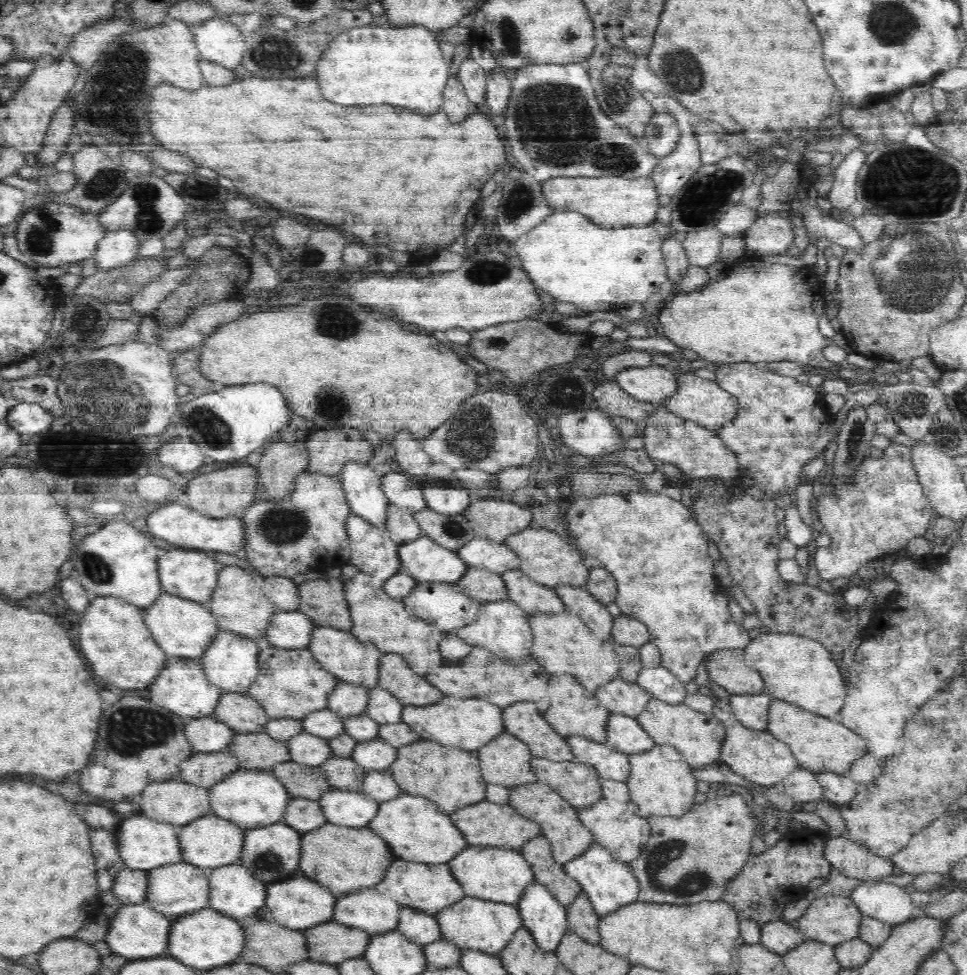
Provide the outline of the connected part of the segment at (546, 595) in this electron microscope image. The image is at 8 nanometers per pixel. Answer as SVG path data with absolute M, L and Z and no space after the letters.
M519 568L502 573L508 597L529 614L558 614L566 610L553 587L534 582Z

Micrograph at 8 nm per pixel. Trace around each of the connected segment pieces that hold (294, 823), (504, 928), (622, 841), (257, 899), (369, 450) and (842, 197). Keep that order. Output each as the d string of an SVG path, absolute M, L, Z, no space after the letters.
M292 798L283 814L282 822L298 832L310 832L326 824L327 820L319 801Z
M470 896L439 910L434 916L437 918L443 939L451 941L463 950L478 949L491 955L498 954L508 946L514 934L523 927L516 904L509 905Z
M630 794L628 802L602 798L589 807L577 809L577 815L580 822L593 834L594 843L604 845L607 849L610 849L610 852L620 862L629 863L637 856L640 856L642 847L646 844L651 832L651 828L648 826L648 818L651 815L640 815L637 813L637 810L638 805L633 801L632 794Z
M229 864L208 870L210 908L232 918L262 914L267 884L254 878L242 864Z
M332 429L310 432L305 440L305 448L309 455L307 471L321 473L325 476L337 476L348 462L368 464L374 455L374 443L349 438L332 438Z
M862 146L849 152L840 165L835 168L835 178L827 199L833 208L844 212L852 202L857 200L856 180L861 166L866 162L867 154Z

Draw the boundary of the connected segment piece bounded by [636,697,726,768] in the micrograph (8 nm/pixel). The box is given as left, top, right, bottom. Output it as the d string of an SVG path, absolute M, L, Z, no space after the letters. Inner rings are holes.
M652 697L646 708L636 717L640 726L651 736L656 745L674 744L682 748L682 740L692 740L694 748L702 748L706 746L706 750L702 752L702 758L698 756L698 752L684 752L684 760L688 764L692 764L693 768L702 768L710 765L715 761L719 761L721 746L726 738L725 726L713 715L713 713L702 713L692 710L683 702L678 704L668 704L657 698Z

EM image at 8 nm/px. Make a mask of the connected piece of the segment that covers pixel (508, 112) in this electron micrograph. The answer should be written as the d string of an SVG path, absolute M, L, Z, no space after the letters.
M570 63L567 65L559 64L530 64L517 69L514 80L511 80L511 95L509 96L509 104L505 110L503 130L506 132L506 138L508 138L508 144L510 144L510 150L512 150L512 156L518 160L518 164L521 165L522 170L528 173L533 179L538 181L547 181L550 178L556 177L626 177L629 178L644 178L651 176L652 171L658 164L660 164L661 157L655 157L644 146L642 140L637 137L633 137L630 132L624 127L618 126L608 114L606 114L599 102L597 101L595 89L597 79L590 74L582 66L581 63Z

